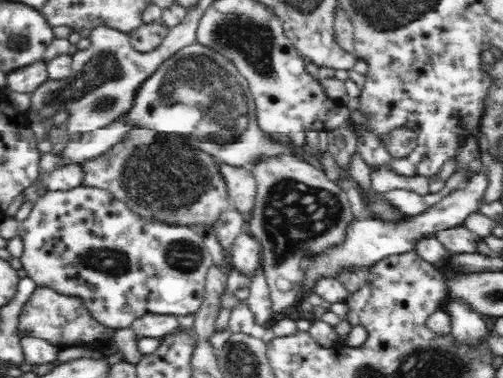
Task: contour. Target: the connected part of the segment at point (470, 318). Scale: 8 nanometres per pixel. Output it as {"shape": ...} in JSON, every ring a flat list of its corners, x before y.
{"shape":[[447,296,443,308,451,319,451,333,465,343,478,343,487,332,485,316,474,311,463,299]]}

